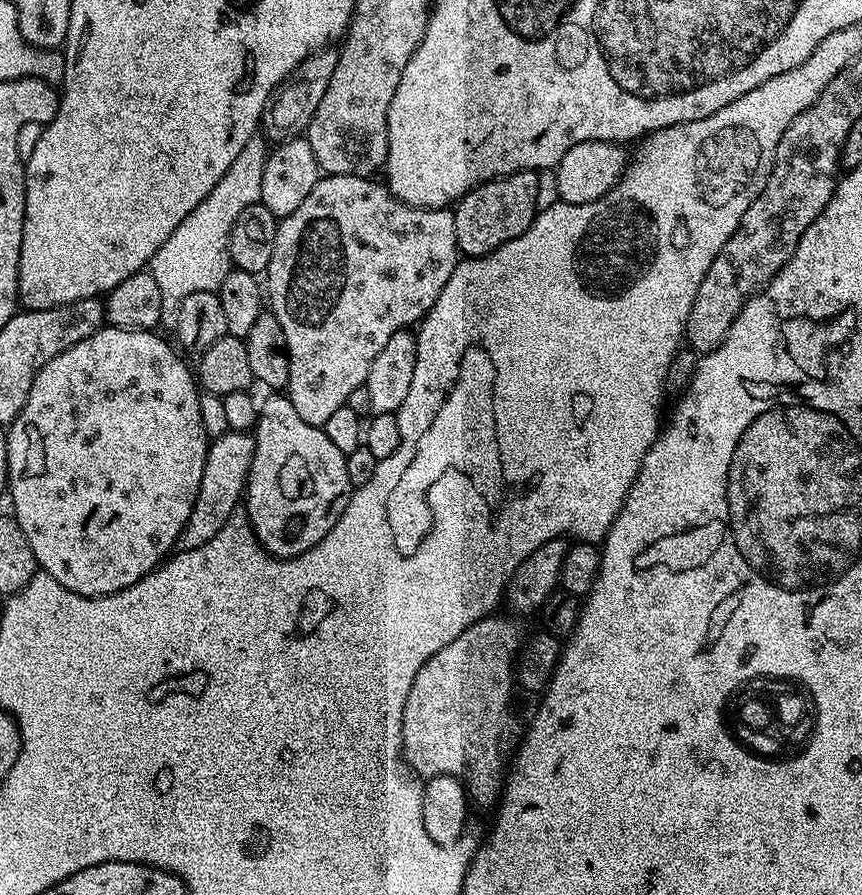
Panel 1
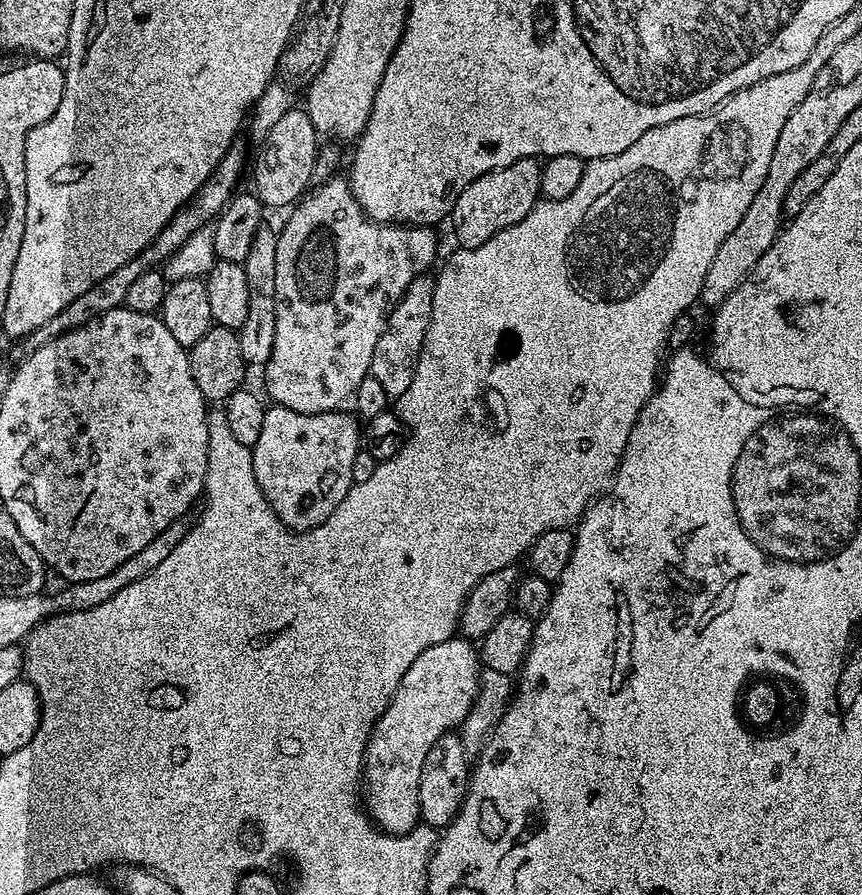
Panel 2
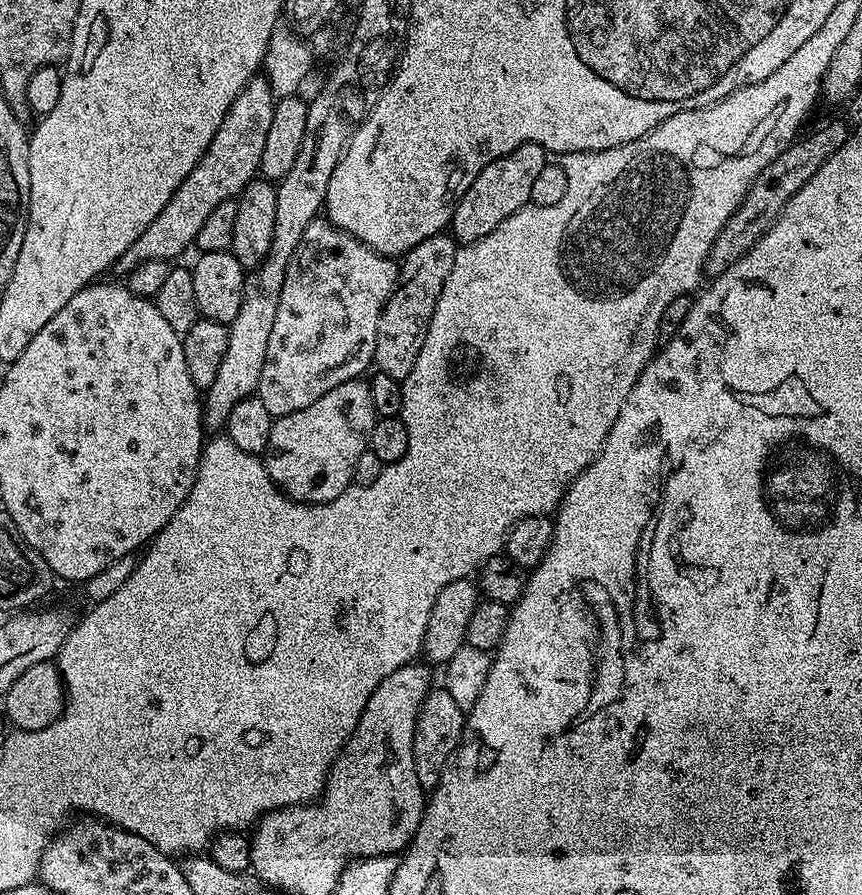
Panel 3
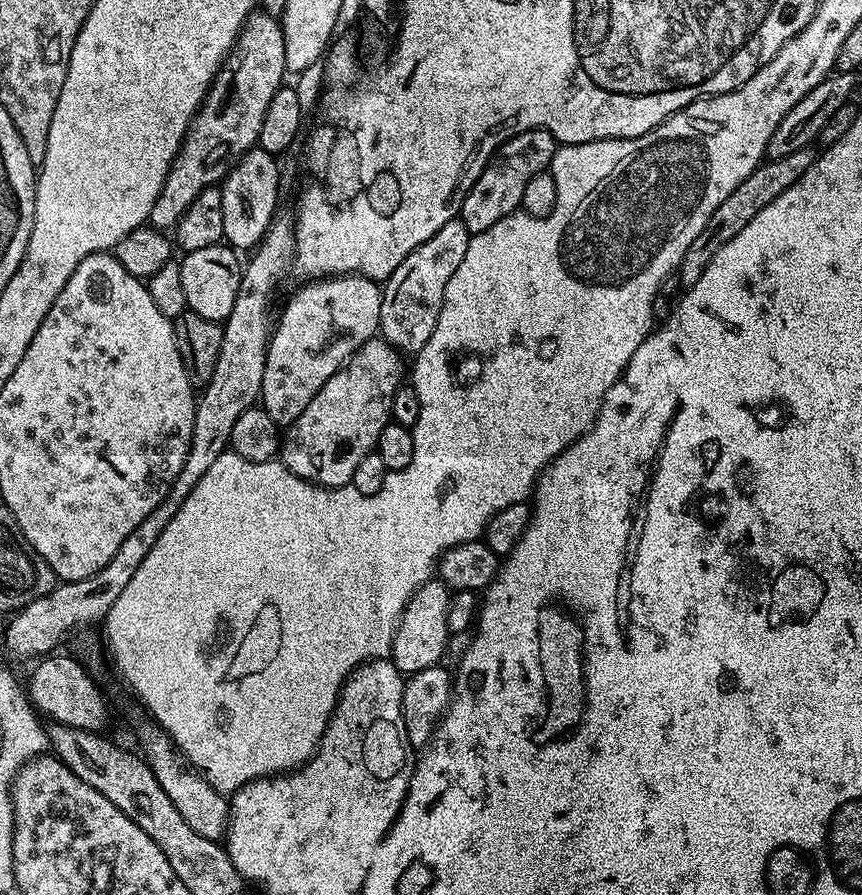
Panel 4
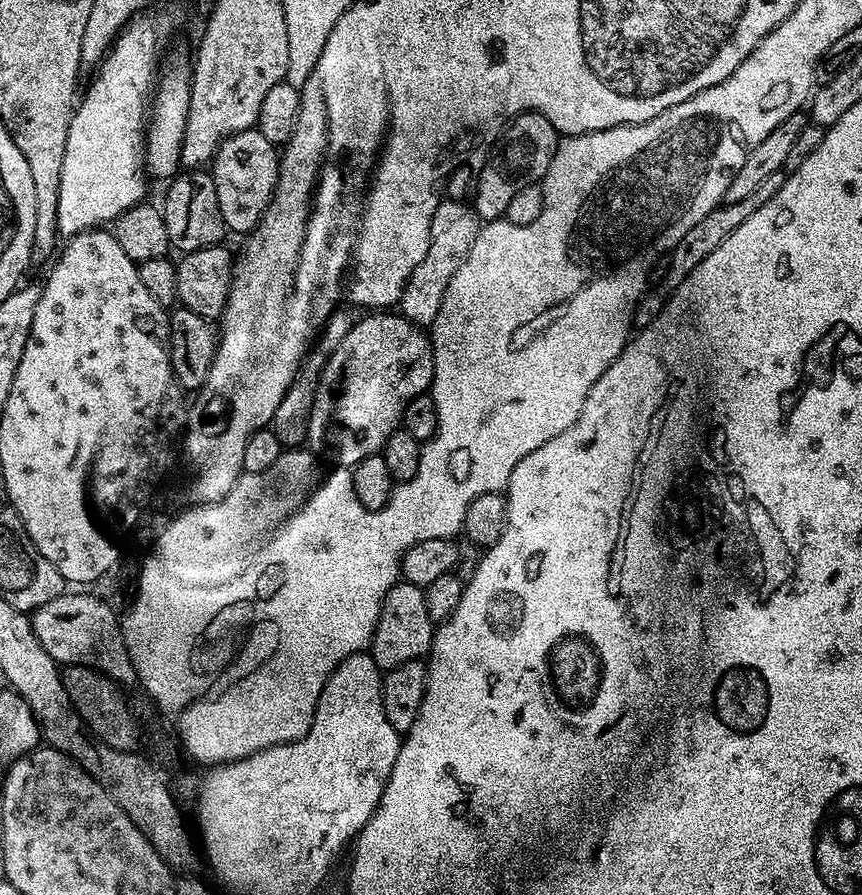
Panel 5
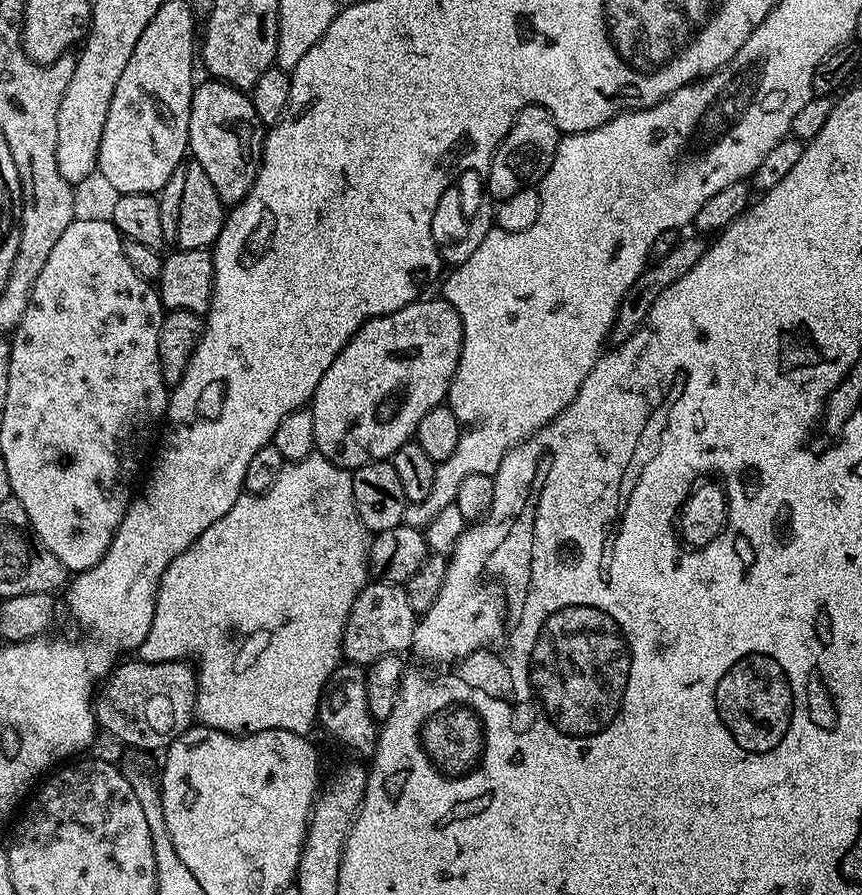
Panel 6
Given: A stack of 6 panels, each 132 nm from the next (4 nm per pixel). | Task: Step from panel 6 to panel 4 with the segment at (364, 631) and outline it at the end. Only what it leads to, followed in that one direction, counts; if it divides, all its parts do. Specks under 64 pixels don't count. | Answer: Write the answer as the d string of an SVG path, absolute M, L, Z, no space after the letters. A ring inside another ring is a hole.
M438 578L426 583L406 602L404 613L400 615L394 630L390 659L399 672L411 674L418 670L435 668L441 663L444 651L448 648L448 607L452 601L450 590Z

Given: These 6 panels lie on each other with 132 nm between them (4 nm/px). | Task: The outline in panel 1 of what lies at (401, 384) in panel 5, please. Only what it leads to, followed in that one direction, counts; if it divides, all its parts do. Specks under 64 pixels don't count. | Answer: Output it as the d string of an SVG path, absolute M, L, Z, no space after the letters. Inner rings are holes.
M268 394L258 404L258 415L254 429L256 445L246 485L246 515L256 540L272 556L300 556L310 550L338 522L340 513L348 505L350 485L346 474L346 453L338 450L334 442L324 433L323 427L302 422L289 402L287 395Z

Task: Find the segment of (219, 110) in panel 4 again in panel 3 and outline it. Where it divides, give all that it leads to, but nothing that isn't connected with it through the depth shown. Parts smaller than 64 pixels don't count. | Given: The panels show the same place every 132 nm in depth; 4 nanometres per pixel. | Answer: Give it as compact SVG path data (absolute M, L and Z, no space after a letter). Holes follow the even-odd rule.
M263 75L253 76L252 81L244 87L242 94L234 98L226 118L222 118L222 126L218 126L218 134L210 142L206 154L186 174L182 186L174 190L170 202L162 206L162 214L138 234L134 246L126 250L112 263L111 271L117 272L117 277L124 278L130 270L142 266L142 262L151 260L166 260L176 262L180 255L189 247L195 245L198 230L210 213L222 206L222 202L236 200L244 187L252 180L257 179L262 162L262 149L266 143L266 133L270 131L270 122L274 118L277 97L273 96L267 79Z

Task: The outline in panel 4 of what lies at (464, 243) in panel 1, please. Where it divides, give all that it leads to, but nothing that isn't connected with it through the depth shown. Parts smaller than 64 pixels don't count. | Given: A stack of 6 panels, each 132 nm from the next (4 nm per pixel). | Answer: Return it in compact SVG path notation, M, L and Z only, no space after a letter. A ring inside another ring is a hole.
M531 128L495 149L490 156L492 161L481 170L480 177L473 182L464 201L461 204L459 201L458 218L464 223L466 230L470 234L485 232L490 230L490 226L494 226L494 222L502 222L502 218L517 211L530 178L534 178L534 174L539 172L549 171L557 147L558 141L545 128Z

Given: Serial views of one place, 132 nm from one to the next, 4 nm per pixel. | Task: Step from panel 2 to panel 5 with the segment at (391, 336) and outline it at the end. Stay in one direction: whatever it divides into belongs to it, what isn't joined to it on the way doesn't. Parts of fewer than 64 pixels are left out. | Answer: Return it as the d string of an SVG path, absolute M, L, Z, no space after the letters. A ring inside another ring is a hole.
M441 199L440 205L434 210L434 222L430 222L430 246L426 250L426 258L414 266L414 274L406 282L406 286L400 295L398 305L399 315L402 315L412 324L418 325L419 328L427 329L438 318L438 310L442 310L442 298L450 278L454 278L454 273L458 271L458 266L466 262L470 254L470 246L474 246L474 238L478 238L482 227L482 221L476 214L475 207L463 204L460 200Z

